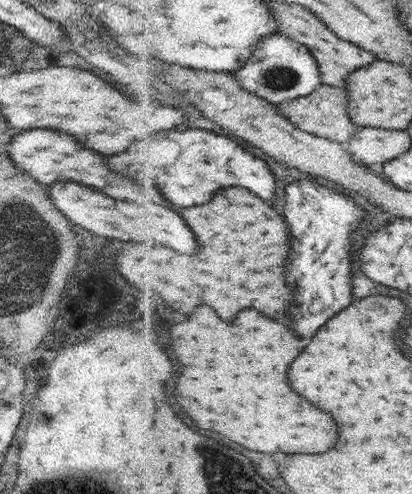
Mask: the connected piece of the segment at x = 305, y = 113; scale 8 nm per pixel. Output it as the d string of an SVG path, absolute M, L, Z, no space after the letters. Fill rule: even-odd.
M324 83L316 92L307 97L279 104L279 109L285 117L289 117L293 123L305 131L336 142L349 142L360 129L349 113L349 102L351 101L349 101L347 89Z

